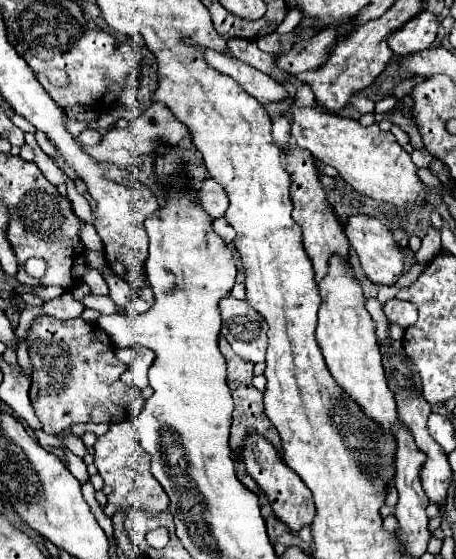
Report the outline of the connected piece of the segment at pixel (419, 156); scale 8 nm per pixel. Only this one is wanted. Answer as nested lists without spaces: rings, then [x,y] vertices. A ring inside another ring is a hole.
[[[423,148],[422,150],[414,150],[411,154],[411,159],[418,168],[429,169],[433,158],[434,156],[430,154],[426,148]]]

